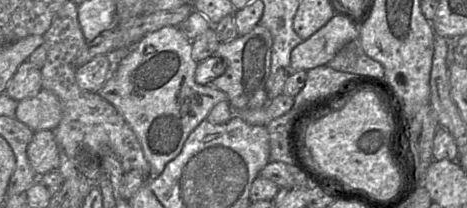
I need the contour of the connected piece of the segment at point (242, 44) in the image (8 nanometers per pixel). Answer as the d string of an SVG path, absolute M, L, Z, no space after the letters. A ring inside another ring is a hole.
M256 25L252 31L244 36L239 36L231 42L221 43L215 51L215 57L223 59L226 64L225 72L208 85L221 90L228 97L228 102L235 109L256 109L264 106L268 100L268 80L271 75L273 38L271 32L261 25Z

